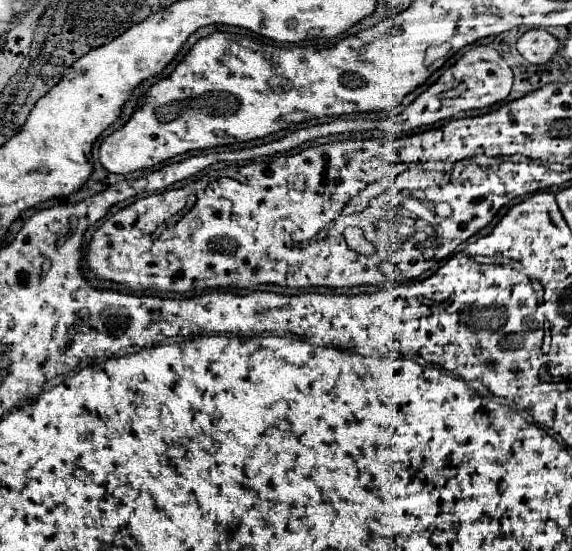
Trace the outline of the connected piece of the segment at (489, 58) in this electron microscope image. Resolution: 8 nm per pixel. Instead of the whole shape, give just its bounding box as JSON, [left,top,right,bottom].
[381,46,513,134]

